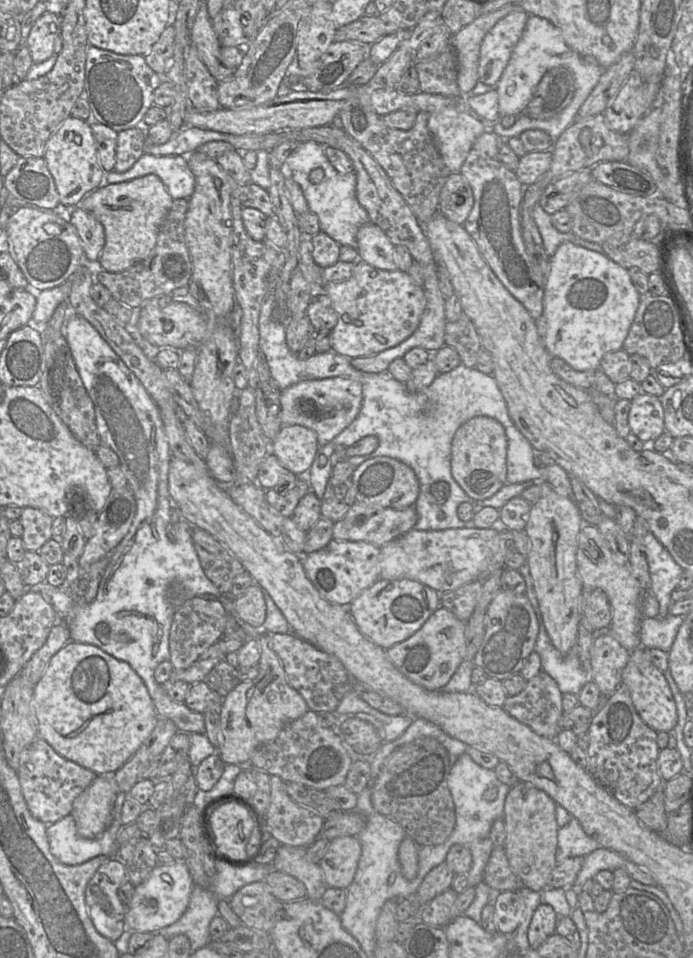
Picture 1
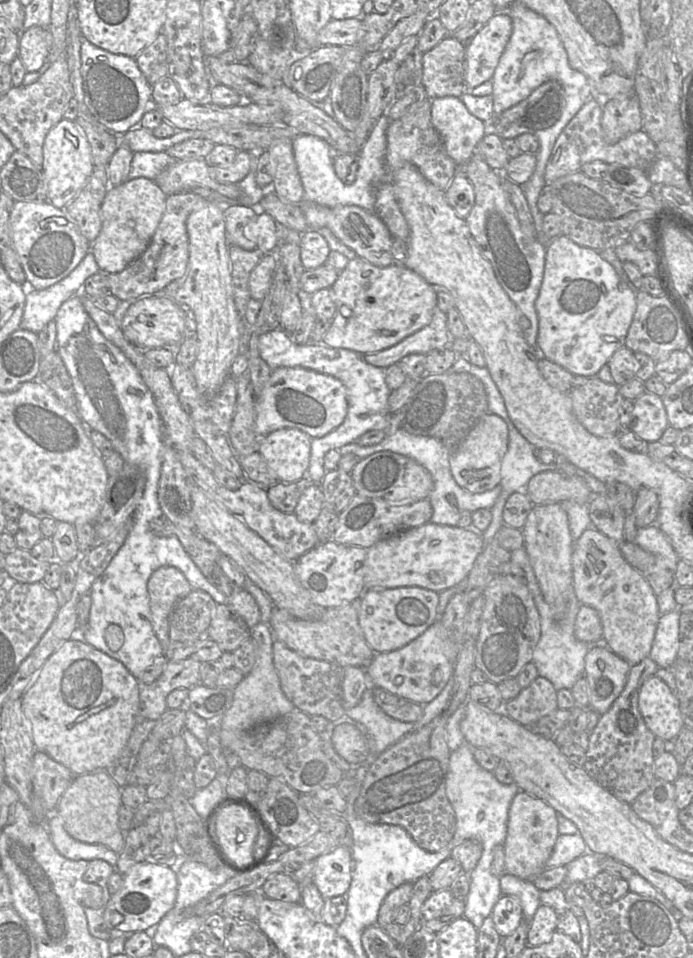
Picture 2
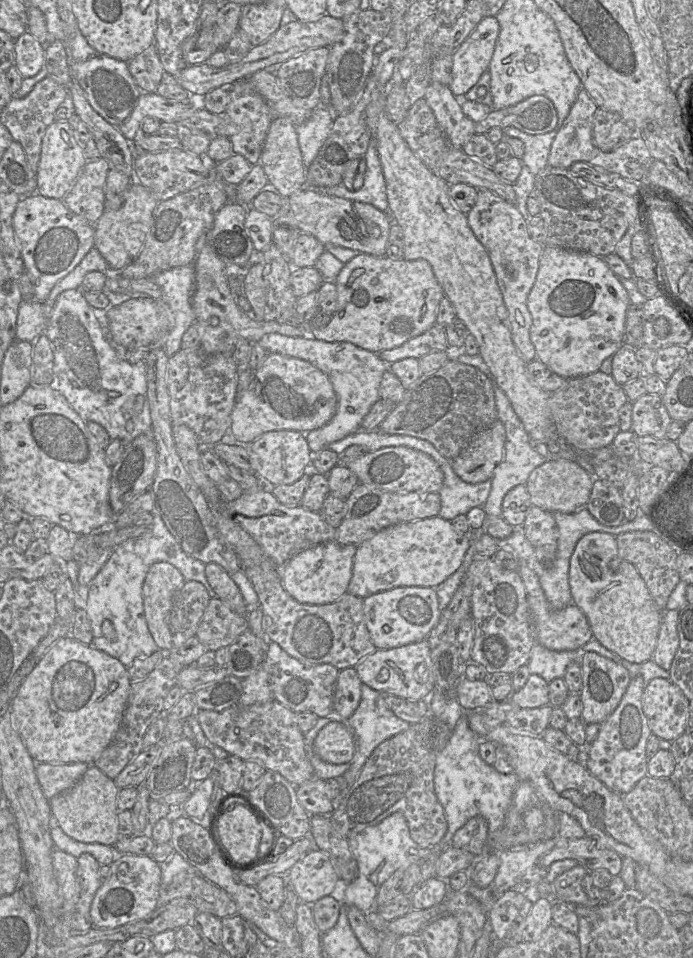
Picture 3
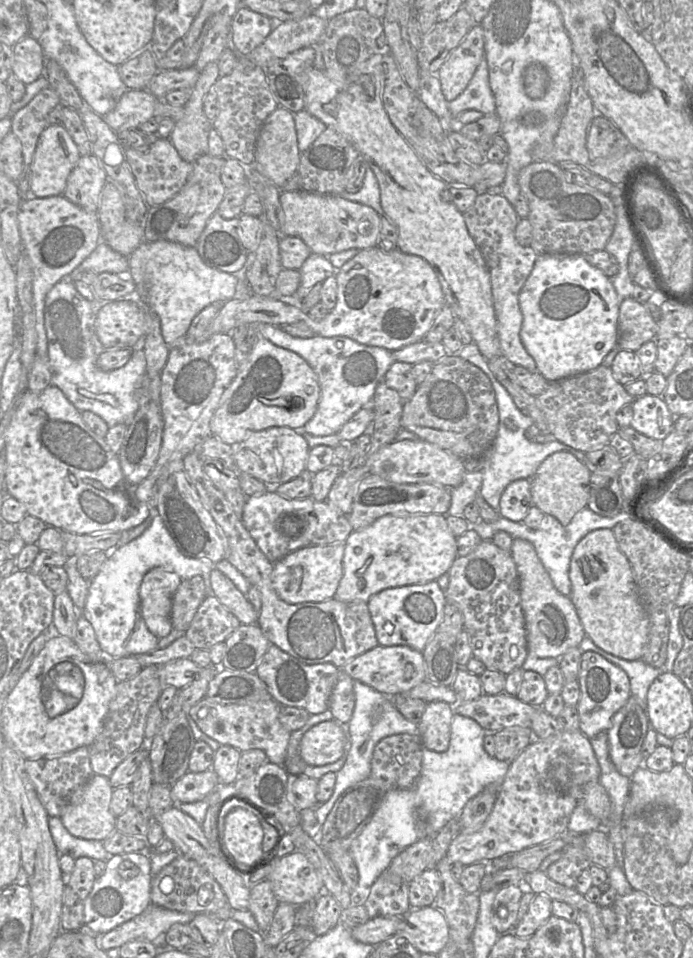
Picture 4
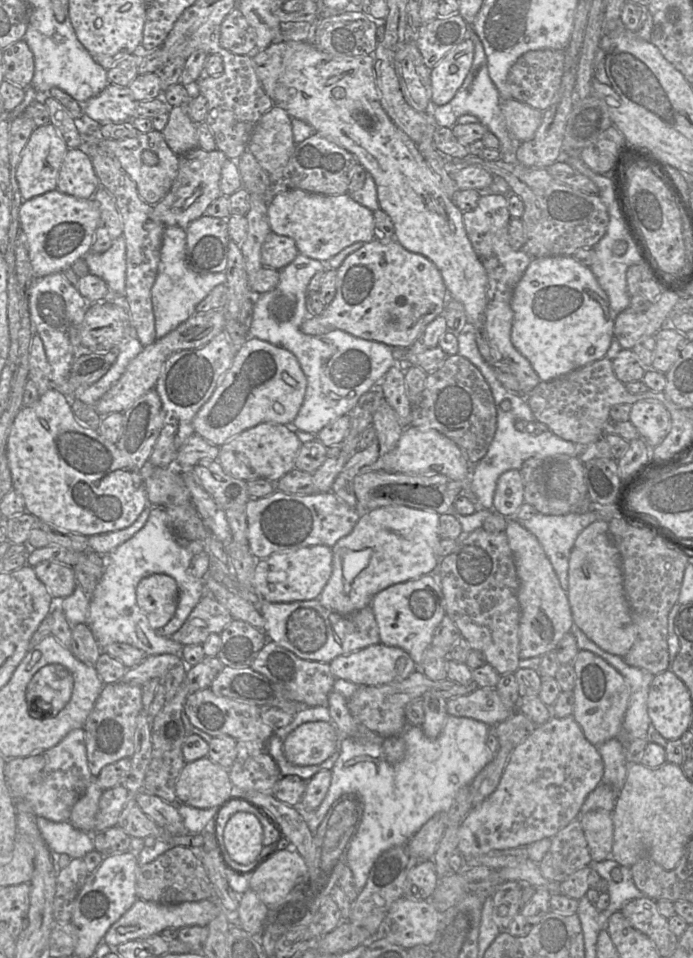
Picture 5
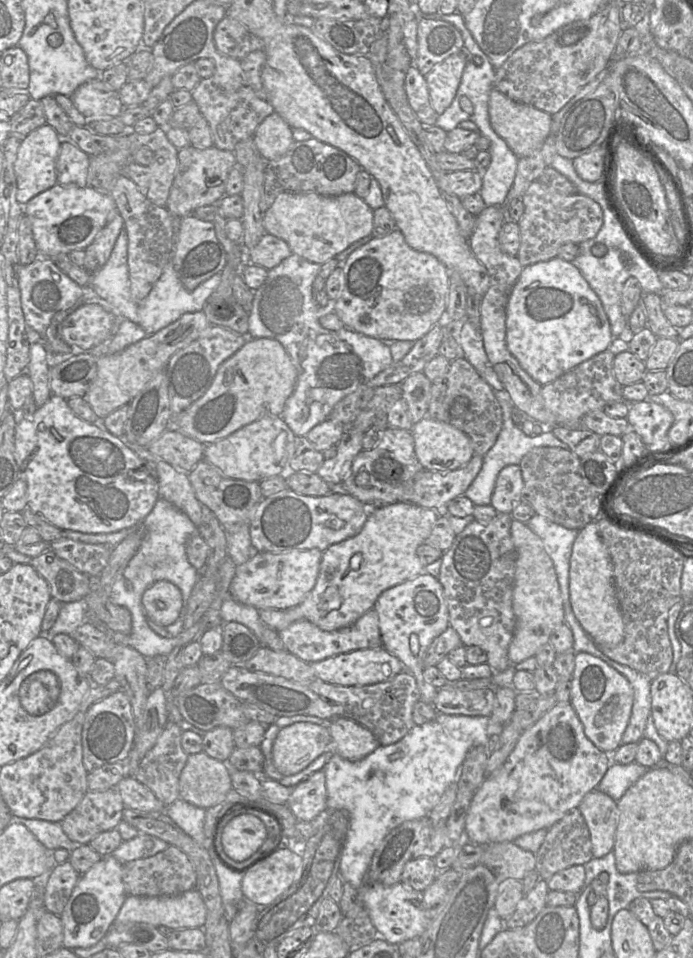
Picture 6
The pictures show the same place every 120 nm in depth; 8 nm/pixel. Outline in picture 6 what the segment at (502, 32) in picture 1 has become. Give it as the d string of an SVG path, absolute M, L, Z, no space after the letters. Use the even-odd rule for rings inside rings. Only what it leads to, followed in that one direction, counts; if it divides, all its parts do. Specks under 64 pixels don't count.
M460 51L435 64L425 75L430 103L437 115L442 114L456 96L466 62L467 54Z

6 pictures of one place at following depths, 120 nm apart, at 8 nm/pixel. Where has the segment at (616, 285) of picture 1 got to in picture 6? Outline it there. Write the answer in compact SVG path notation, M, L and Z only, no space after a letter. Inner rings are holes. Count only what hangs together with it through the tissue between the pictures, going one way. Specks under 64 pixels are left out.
M555 257L523 268L506 306L506 345L536 382L540 385L553 382L580 363L607 350L612 340L610 322L599 297L572 262Z

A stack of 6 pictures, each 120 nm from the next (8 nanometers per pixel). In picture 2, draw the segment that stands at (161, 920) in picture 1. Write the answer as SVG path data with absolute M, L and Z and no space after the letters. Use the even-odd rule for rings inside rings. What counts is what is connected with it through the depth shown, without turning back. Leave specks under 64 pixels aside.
M153 861L139 862L123 874L122 887L111 895L106 905L104 921L110 929L124 935L141 931L150 932L174 907L177 889L177 874L174 869Z

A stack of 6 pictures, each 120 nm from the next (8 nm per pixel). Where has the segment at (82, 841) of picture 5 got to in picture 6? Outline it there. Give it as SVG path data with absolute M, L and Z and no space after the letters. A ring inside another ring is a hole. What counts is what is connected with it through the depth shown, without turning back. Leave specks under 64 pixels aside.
M13 814L12 822L25 825L36 837L36 839L50 850L64 848L71 852L77 847L83 845L81 843L72 841L63 831L60 822L22 818Z

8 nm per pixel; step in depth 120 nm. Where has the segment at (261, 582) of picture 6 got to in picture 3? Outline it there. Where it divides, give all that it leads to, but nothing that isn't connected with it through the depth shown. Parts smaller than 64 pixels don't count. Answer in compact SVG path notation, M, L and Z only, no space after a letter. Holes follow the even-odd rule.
M328 541L299 552L279 568L284 589L295 600L304 604L323 605L336 601L347 593L357 546Z

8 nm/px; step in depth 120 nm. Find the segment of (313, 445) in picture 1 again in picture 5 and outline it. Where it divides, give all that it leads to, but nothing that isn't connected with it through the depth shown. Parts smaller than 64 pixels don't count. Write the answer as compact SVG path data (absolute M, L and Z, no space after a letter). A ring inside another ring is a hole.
M266 422L249 428L219 446L217 461L223 470L244 481L267 479L277 483L295 468L295 460L302 442L286 425Z

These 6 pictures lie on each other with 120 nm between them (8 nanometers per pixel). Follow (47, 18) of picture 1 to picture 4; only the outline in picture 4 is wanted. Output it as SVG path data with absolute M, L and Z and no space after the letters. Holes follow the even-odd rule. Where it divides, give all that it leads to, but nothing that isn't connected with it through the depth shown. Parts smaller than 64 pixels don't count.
M26 35L13 46L12 74L27 85L45 73L46 59L39 42Z

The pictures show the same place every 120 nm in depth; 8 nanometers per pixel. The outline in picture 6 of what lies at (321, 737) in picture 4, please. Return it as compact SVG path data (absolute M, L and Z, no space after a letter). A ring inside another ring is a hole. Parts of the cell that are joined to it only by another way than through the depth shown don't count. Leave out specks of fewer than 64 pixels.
M297 722L280 730L273 744L272 759L278 772L290 776L330 750L332 738L328 726Z

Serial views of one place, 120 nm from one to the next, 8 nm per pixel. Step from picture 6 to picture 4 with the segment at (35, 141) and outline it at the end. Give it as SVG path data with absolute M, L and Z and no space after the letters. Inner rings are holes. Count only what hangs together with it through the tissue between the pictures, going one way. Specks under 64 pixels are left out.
M62 124L47 125L41 132L34 149L30 167L31 197L63 195L67 178L80 157L75 142Z

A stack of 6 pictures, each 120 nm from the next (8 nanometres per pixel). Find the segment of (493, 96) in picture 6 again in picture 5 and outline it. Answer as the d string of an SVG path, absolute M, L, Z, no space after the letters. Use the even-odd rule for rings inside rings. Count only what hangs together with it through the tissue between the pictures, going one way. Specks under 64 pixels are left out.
M515 99L502 100L501 111L508 132L519 143L532 139L542 123L543 111Z

